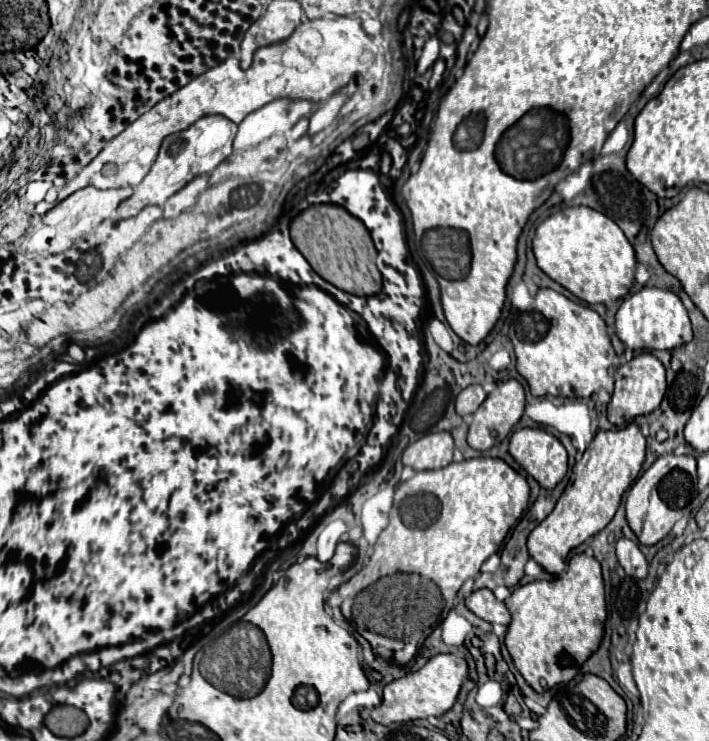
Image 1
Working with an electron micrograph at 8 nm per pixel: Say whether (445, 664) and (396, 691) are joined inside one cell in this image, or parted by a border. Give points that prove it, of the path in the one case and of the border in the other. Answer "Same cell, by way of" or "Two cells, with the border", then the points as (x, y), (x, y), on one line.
Same cell, by way of (433, 665)

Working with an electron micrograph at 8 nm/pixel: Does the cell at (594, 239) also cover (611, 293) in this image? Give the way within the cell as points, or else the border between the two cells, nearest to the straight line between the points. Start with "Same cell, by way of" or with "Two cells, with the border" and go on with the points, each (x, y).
Same cell, by way of (612, 285)

